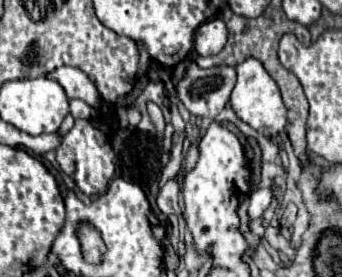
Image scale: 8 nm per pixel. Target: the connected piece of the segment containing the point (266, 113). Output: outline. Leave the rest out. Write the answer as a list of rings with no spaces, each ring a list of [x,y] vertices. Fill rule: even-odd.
[[[247,58],[243,64],[237,66],[237,84],[231,94],[231,108],[243,122],[247,122],[251,128],[255,128],[259,134],[263,134],[267,138],[277,136],[285,130],[287,110],[283,106],[279,86],[277,86],[277,82],[273,82],[273,78],[267,74],[267,70],[261,66],[261,62],[257,62],[255,58]]]

